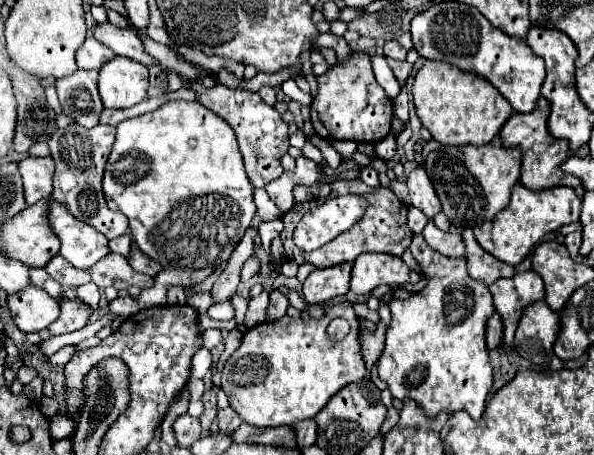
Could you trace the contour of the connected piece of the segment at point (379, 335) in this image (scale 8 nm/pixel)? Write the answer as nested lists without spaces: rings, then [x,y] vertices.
[[[383,322],[377,324],[375,332],[369,332],[369,330],[363,330],[361,332],[361,354],[363,354],[363,362],[365,362],[365,368],[367,372],[373,370],[373,366],[377,364],[381,352],[383,352],[383,346],[385,346],[385,334],[386,328],[383,326]]]

